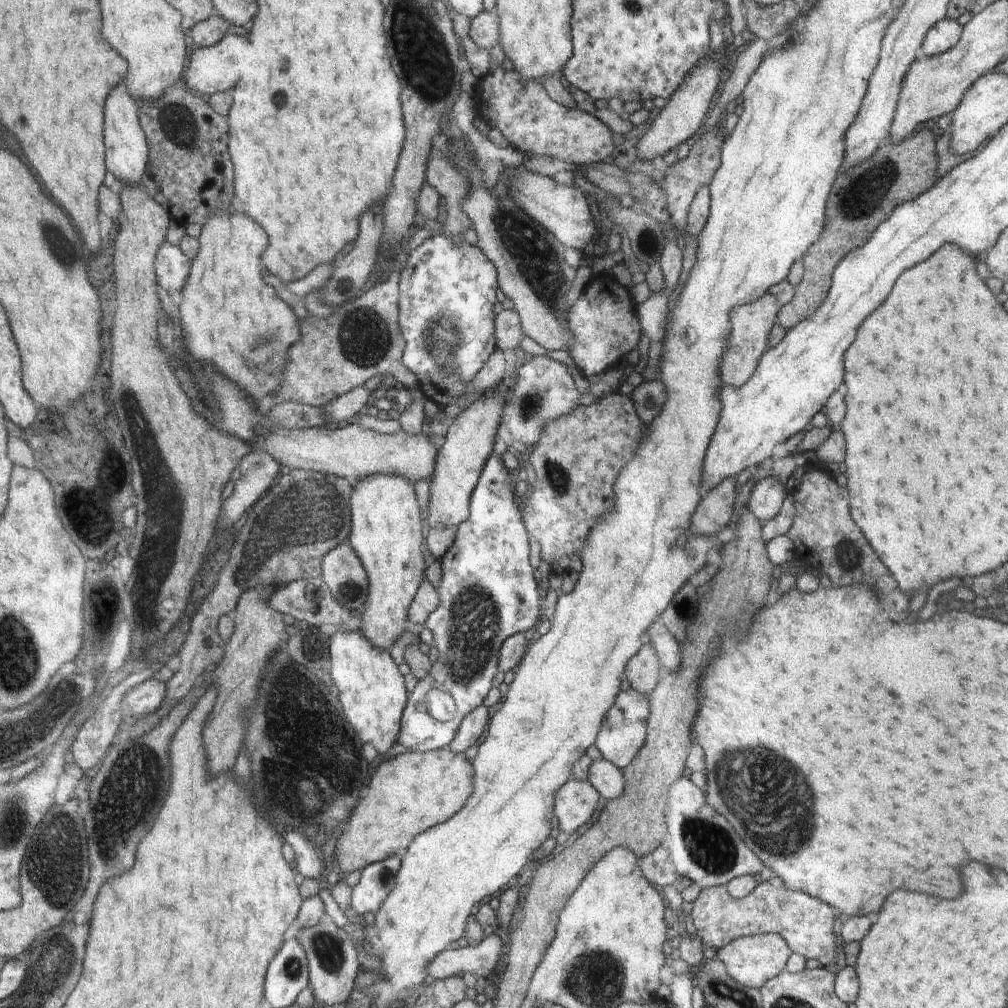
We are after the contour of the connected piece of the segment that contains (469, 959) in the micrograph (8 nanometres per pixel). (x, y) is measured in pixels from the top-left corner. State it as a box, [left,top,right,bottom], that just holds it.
[426,930,505,982]

